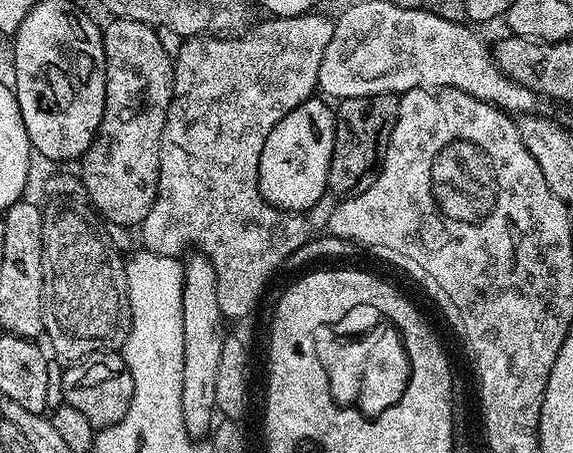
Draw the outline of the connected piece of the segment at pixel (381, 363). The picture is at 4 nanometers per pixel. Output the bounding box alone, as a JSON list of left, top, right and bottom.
[318,311,402,417]

